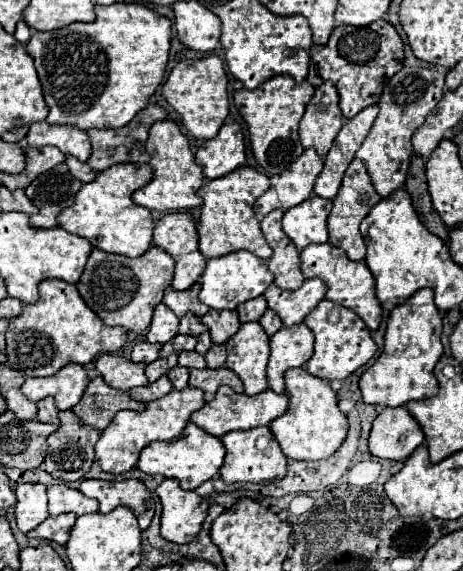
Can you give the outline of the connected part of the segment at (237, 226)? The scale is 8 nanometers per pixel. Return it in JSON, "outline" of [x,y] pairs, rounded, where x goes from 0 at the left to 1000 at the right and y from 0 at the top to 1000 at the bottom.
{"outline":[[[518,291],[505,301],[454,315],[432,329],[432,343],[441,354],[436,354],[436,378],[428,389],[428,413],[432,413],[432,441],[449,455],[514,438],[536,438],[570,455],[587,448],[587,434],[570,420],[562,406],[562,389],[549,375],[553,347],[570,340],[579,329],[583,329],[583,312],[540,291]]]}

